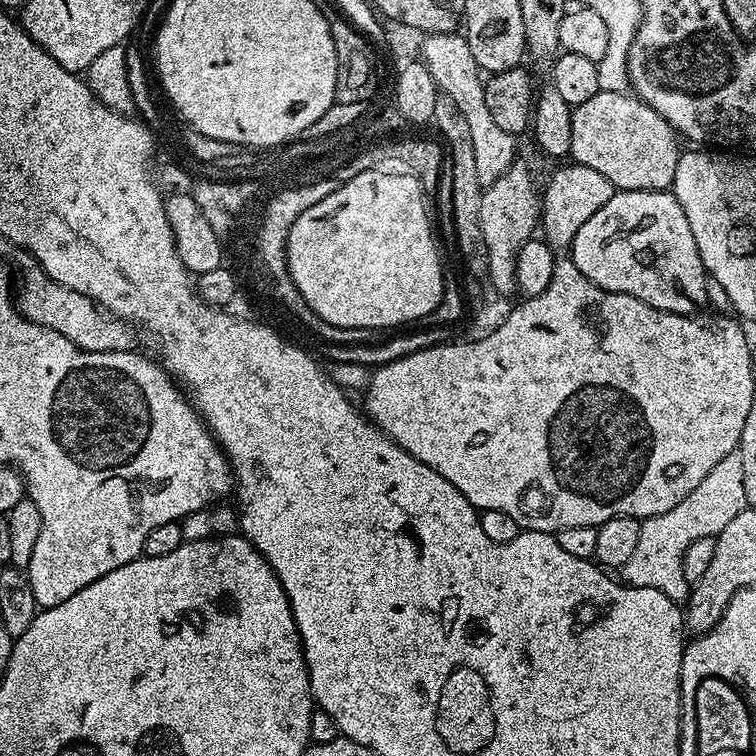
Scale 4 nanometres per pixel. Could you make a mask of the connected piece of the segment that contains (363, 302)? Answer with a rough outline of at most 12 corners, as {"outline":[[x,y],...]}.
{"outline":[[356,172],[298,215],[318,318],[383,330],[446,283],[419,180]]}

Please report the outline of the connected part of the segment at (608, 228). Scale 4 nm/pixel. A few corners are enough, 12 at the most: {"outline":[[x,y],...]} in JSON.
{"outline":[[617,191],[570,258],[599,288],[693,315],[708,276],[682,206]]}

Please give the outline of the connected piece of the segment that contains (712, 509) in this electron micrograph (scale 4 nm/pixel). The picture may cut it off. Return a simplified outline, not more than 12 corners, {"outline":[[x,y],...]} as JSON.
{"outline":[[739,451],[641,523],[623,583],[688,599],[686,550],[746,507]]}

